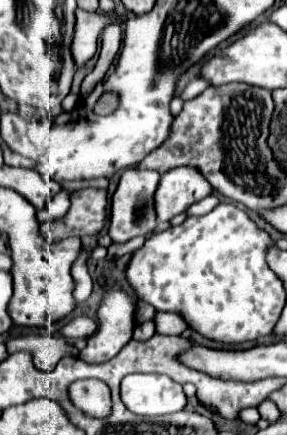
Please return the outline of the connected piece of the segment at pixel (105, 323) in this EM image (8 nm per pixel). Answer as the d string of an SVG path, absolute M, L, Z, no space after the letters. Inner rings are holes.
M107 289L97 315L99 315L99 329L89 337L87 347L79 353L79 357L89 363L109 361L131 341L133 329L137 325L135 323L135 297L133 297L133 293L125 293L121 289Z

